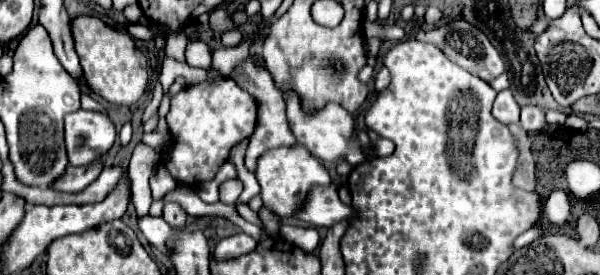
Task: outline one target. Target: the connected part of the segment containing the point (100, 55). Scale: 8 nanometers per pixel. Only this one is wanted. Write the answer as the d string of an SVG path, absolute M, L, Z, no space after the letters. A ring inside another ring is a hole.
M79 16L71 24L73 24L75 50L79 54L87 86L97 96L117 106L133 106L135 102L139 102L147 90L149 72L147 72L147 58L135 46L135 40L125 30L115 30L107 26L103 20L93 16Z

